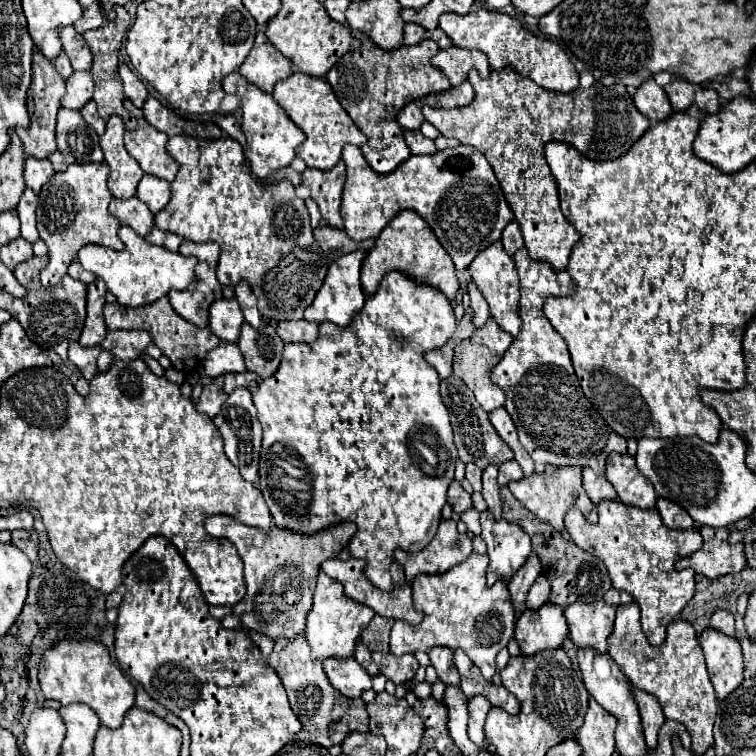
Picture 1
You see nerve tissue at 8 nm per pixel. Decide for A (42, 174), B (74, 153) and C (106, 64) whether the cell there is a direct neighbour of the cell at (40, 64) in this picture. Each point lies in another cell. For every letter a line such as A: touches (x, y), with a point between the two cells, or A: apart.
A: touches (36, 157)
B: touches (54, 133)
C: apart

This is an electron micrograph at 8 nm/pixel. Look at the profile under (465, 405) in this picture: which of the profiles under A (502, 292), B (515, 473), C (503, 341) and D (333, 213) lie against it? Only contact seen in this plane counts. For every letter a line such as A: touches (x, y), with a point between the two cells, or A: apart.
A: apart
B: touches (505, 461)
C: touches (471, 391)
D: apart

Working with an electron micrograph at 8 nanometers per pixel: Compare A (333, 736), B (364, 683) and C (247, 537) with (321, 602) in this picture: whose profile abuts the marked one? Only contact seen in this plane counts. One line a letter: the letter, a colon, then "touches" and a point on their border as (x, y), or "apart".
A: touches (310, 649)
B: touches (336, 658)
C: touches (312, 602)

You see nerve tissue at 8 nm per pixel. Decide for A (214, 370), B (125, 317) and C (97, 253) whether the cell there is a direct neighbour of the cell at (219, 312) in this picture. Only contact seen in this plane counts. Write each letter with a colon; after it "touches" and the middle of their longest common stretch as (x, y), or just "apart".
A: touches (228, 341)
B: touches (214, 333)
C: apart

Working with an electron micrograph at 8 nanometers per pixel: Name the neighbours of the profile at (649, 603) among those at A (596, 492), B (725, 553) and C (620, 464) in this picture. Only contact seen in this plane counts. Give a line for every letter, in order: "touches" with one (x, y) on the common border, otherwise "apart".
A: touches (605, 500)
B: touches (700, 547)
C: touches (634, 506)

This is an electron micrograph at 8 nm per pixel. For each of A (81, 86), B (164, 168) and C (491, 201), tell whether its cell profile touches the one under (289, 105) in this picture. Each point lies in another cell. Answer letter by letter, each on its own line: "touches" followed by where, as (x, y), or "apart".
A: apart
B: apart
C: touches (346, 145)

